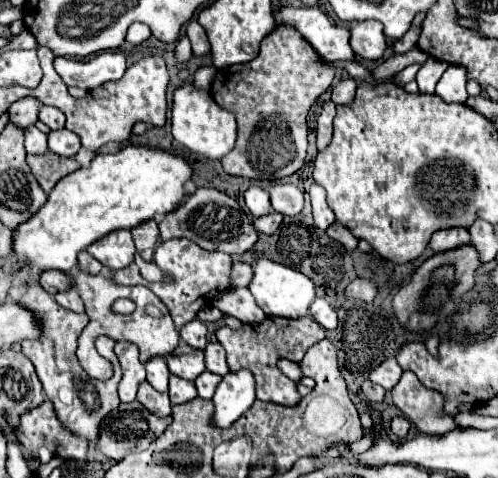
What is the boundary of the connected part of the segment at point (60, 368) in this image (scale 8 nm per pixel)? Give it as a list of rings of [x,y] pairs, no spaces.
[[[15,285],[9,289],[9,297],[13,301],[25,303],[29,309],[35,309],[35,313],[39,313],[39,317],[43,317],[43,337],[39,337],[39,341],[23,341],[23,353],[35,365],[35,371],[43,383],[43,391],[45,391],[47,399],[53,403],[57,419],[73,435],[77,435],[85,441],[97,443],[99,431],[101,431],[101,421],[107,417],[107,413],[117,409],[121,403],[119,395],[117,395],[117,385],[121,381],[121,367],[113,353],[113,347],[117,341],[111,337],[97,337],[95,347],[101,357],[105,357],[113,363],[113,377],[107,381],[91,379],[91,377],[87,377],[87,373],[83,373],[83,369],[75,357],[77,337],[81,335],[89,317],[85,313],[77,315],[77,313],[63,309],[53,299],[53,295],[49,295],[39,285],[35,289],[19,289],[19,285]]]

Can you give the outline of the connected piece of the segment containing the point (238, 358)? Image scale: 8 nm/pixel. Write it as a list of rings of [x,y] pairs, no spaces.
[[[265,317],[259,325],[243,325],[239,331],[229,329],[227,325],[217,331],[219,343],[227,351],[227,363],[231,371],[239,369],[251,369],[257,381],[257,399],[261,401],[271,401],[279,405],[295,405],[299,403],[299,393],[297,393],[297,383],[285,377],[277,369],[277,359],[287,357],[291,361],[301,361],[303,353],[317,341],[325,337],[325,329],[313,319],[313,317],[299,317],[295,321],[287,321],[283,317]]]

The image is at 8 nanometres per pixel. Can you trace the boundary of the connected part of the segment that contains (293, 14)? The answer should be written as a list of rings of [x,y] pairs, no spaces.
[[[281,7],[275,13],[275,25],[297,29],[325,61],[355,61],[349,47],[349,29],[335,27],[319,7]]]

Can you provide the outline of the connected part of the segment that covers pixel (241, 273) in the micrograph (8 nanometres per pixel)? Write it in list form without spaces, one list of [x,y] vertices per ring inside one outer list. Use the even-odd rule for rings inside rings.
[[[233,263],[231,265],[231,287],[245,287],[251,281],[251,265],[247,263]]]

